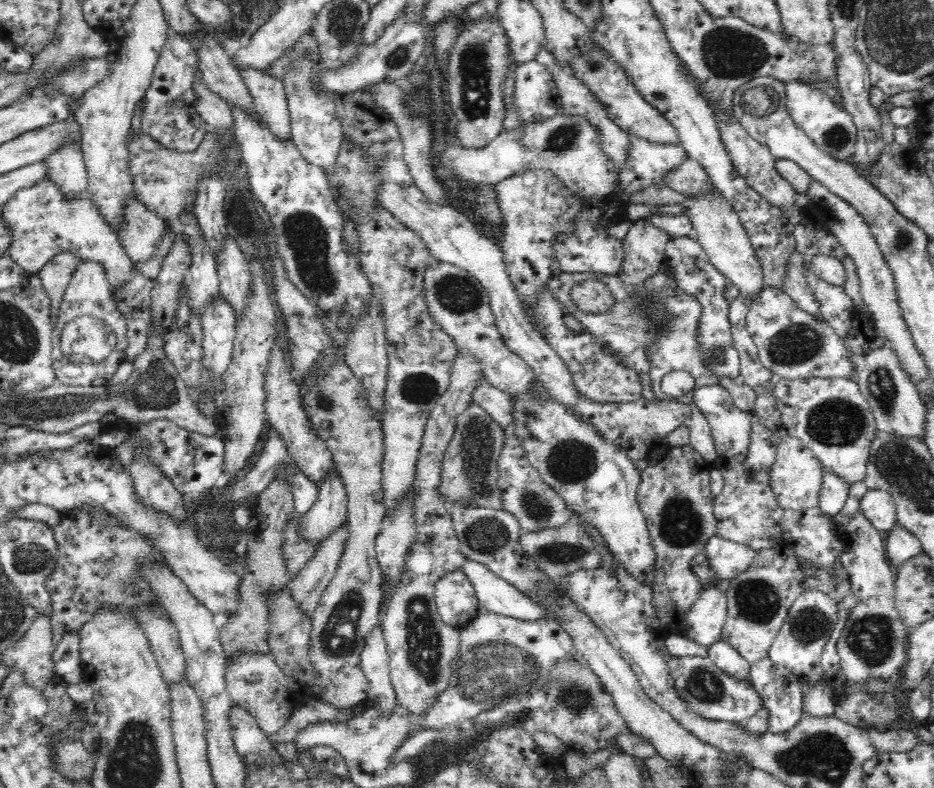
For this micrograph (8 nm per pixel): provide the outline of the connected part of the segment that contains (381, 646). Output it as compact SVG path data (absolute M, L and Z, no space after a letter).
M380 625L368 636L366 646L360 654L360 669L370 682L368 699L374 707L389 713L397 702L396 691L392 687L387 645Z

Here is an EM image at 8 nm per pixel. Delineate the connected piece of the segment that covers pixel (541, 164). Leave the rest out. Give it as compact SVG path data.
M560 112L546 120L527 121L510 132L504 130L482 148L449 145L441 155L441 165L446 174L458 174L462 180L475 182L477 186L497 185L514 174L542 169L556 175L580 199L606 199L616 193L619 184L619 170L604 153L599 130L580 115Z

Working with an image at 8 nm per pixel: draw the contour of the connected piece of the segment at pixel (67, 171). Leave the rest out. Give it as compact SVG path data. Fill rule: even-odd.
M70 142L56 152L50 152L42 161L48 167L48 176L58 183L65 196L80 196L88 189L88 172L83 160L81 144Z

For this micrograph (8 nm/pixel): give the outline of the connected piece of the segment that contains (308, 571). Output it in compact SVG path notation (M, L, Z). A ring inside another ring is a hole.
M348 521L332 531L320 544L310 562L292 579L288 588L301 610L313 618L322 594L336 576L342 552L348 542Z

